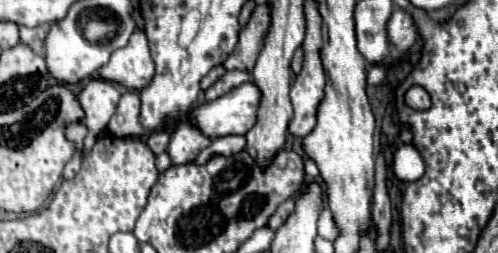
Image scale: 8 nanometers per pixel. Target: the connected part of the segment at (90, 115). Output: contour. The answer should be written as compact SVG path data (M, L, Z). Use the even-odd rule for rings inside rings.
M92 79L78 95L78 99L82 101L82 109L86 113L84 125L88 127L82 155L88 155L96 143L96 135L108 125L108 119L114 115L114 109L120 99L120 91L110 81Z

